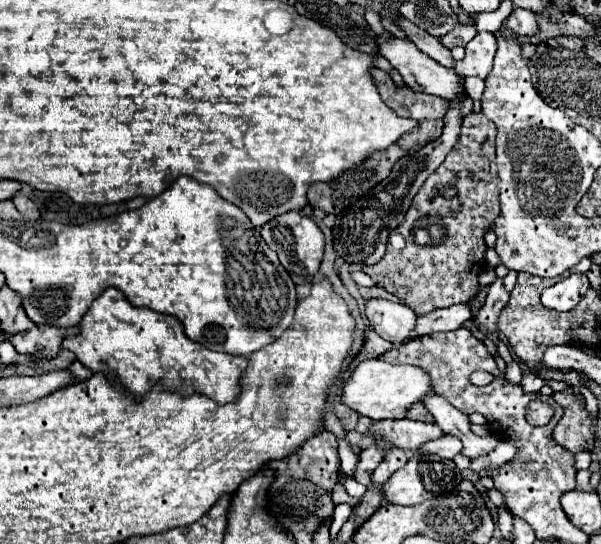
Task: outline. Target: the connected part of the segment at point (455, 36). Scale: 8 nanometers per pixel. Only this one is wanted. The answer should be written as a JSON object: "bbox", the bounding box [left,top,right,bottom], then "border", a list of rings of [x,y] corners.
{"bbox":[440,24,476,50],"border":[[[460,24],[458,28],[454,28],[454,30],[448,32],[446,36],[442,36],[440,42],[442,42],[448,50],[452,50],[454,46],[462,46],[462,48],[464,48],[474,36],[476,36],[476,26],[464,26],[464,24]]]}

